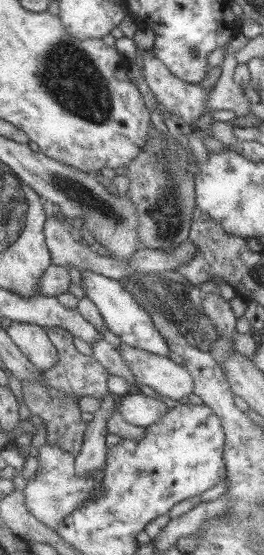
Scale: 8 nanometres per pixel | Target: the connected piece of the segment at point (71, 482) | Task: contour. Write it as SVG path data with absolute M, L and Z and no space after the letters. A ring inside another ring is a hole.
M45 443L39 449L40 468L35 477L28 481L24 494L29 511L38 517L45 525L56 532L58 525L63 524L74 510L79 509L87 498L100 494L100 481L104 476L103 469L98 469L94 475L79 477L75 473L76 455L65 451L59 444Z

